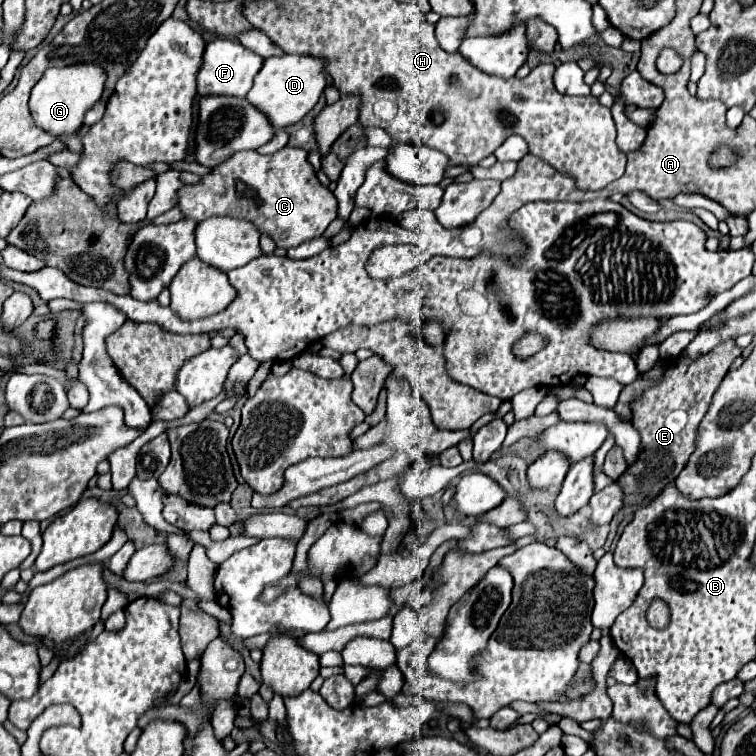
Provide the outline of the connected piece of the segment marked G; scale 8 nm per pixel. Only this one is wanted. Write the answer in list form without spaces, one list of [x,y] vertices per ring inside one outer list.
[[[81,63],[81,65],[69,65],[69,67],[51,67],[43,73],[43,77],[37,81],[37,85],[31,91],[29,109],[39,129],[53,133],[55,137],[63,133],[73,133],[83,125],[85,111],[101,99],[101,93],[105,89],[105,71],[99,65],[93,63]]]

